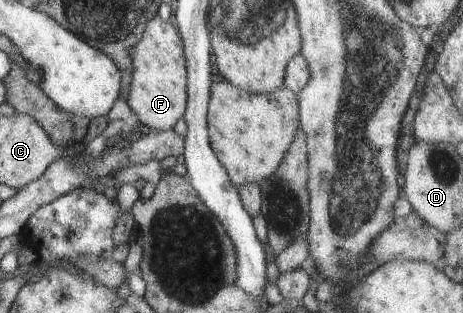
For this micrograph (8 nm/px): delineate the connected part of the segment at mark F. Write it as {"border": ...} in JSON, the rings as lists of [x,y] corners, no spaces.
{"border":[[[157,16],[147,21],[143,37],[131,49],[131,69],[131,89],[126,98],[131,111],[143,125],[148,125],[151,131],[173,130],[177,121],[184,117],[188,99],[184,45],[173,20],[165,21]]]}

